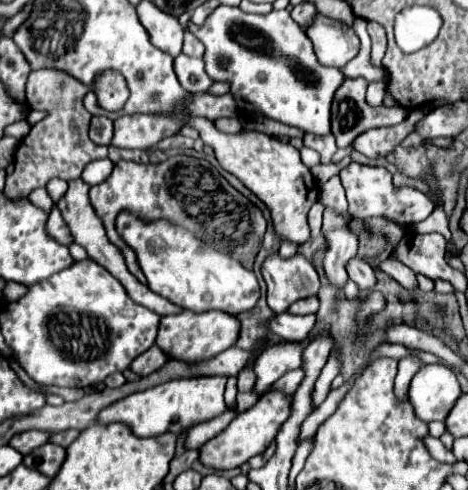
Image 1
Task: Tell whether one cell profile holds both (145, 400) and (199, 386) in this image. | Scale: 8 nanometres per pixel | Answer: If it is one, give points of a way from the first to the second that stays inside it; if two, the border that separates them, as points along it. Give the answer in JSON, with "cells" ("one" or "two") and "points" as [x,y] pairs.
{"cells":"one","points":[[193,389]]}

